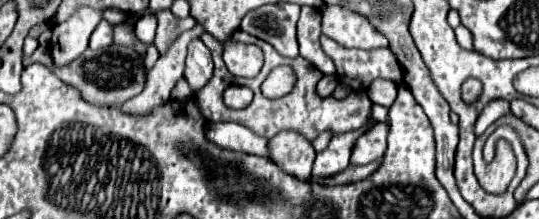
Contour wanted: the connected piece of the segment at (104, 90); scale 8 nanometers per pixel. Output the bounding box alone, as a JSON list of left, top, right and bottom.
[22,43,146,105]

